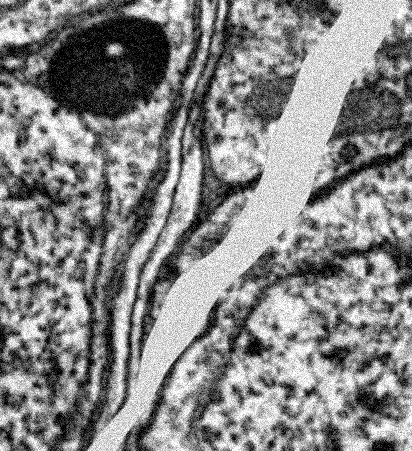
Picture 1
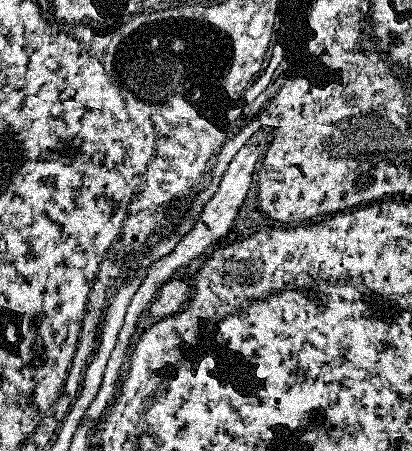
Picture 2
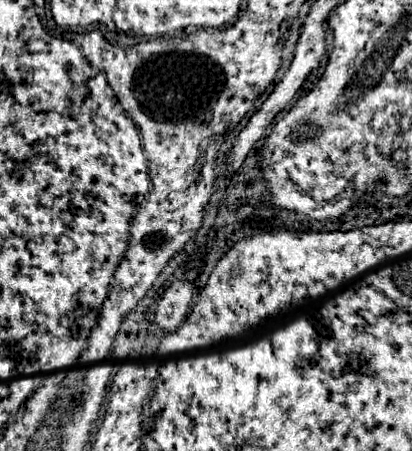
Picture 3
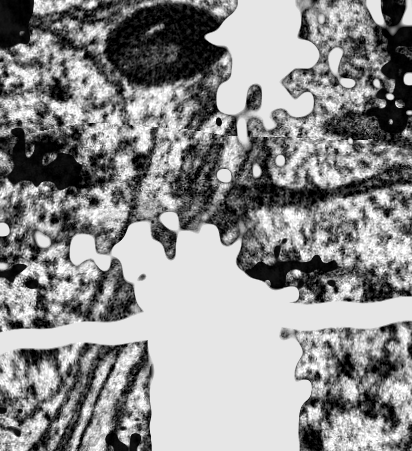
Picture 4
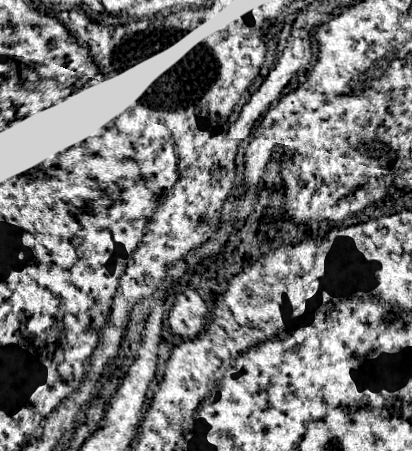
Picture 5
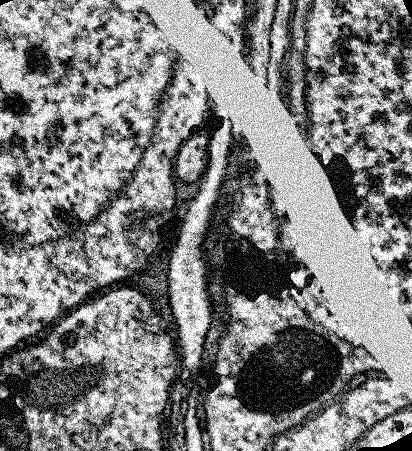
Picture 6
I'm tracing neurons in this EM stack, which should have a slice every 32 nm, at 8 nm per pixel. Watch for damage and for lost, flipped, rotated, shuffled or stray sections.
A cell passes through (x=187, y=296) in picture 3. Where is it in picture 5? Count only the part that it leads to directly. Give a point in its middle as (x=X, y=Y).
(x=190, y=315)

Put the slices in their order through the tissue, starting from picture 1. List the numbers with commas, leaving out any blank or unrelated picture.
1, 2, 6, 4, 5, 3

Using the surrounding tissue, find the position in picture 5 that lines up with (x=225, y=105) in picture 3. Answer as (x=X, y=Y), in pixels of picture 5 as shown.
(x=217, y=93)

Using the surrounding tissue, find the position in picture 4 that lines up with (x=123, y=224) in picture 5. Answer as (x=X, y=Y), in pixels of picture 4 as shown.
(x=113, y=197)

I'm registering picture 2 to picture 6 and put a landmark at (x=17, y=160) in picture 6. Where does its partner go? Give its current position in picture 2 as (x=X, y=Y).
(x=340, y=368)

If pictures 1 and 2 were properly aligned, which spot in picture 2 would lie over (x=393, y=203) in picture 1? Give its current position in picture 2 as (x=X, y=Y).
(x=383, y=246)

